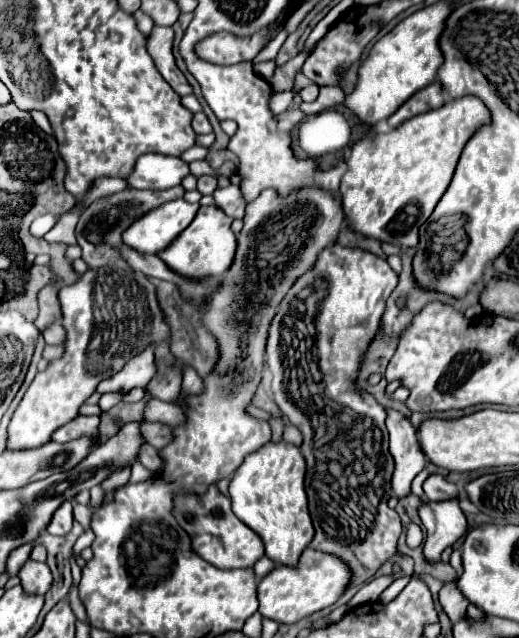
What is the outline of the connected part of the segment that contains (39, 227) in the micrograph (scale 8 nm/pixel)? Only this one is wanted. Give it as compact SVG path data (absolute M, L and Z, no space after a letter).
M43 215L43 217L39 217L39 219L35 219L33 221L33 225L31 225L31 233L35 235L35 237L43 237L53 225L55 225L55 215Z

